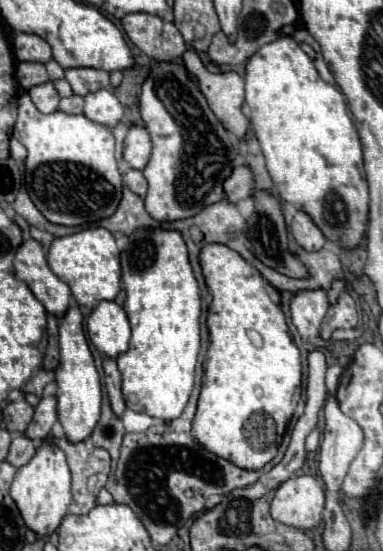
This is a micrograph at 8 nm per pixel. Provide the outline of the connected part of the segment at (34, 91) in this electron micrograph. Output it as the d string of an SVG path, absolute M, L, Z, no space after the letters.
M52 82L48 84L38 84L34 88L28 90L34 106L42 112L42 114L50 114L50 112L56 112L58 110L58 102L60 102L60 96L56 92L56 88L52 86Z

